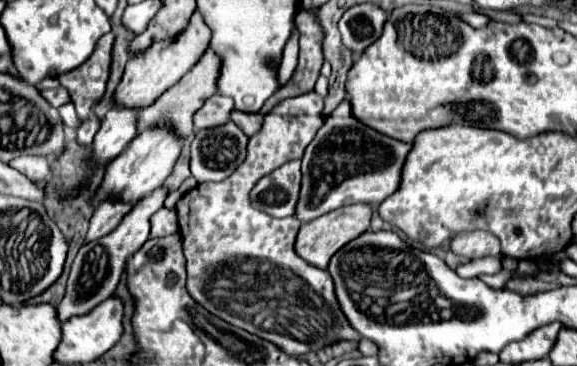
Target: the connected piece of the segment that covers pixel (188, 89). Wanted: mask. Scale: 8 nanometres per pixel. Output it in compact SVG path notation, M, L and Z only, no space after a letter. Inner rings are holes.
M207 49L203 53L203 57L197 61L197 65L187 75L183 75L183 79L179 83L175 83L167 93L163 93L163 97L159 97L153 105L143 107L139 111L139 131L155 127L159 121L161 123L167 121L171 125L171 129L175 129L177 135L185 139L193 131L193 115L195 115L195 111L203 105L203 101L207 97L217 93L219 69L221 69L221 65L219 65L219 59L215 57L215 51Z

